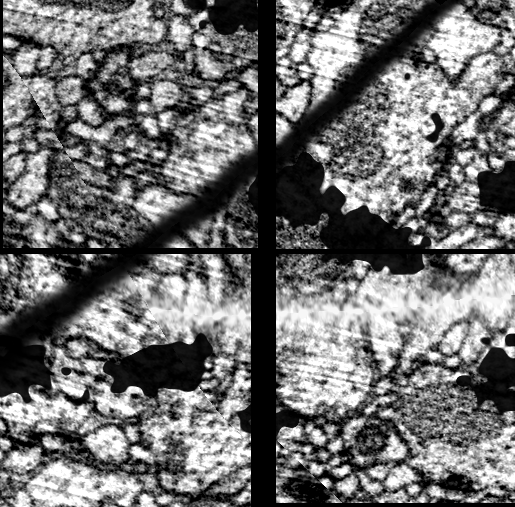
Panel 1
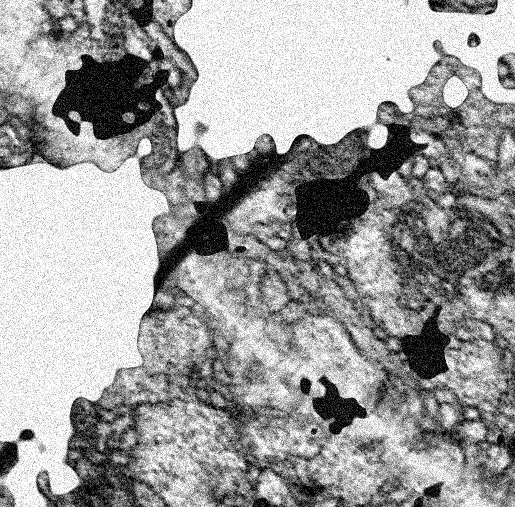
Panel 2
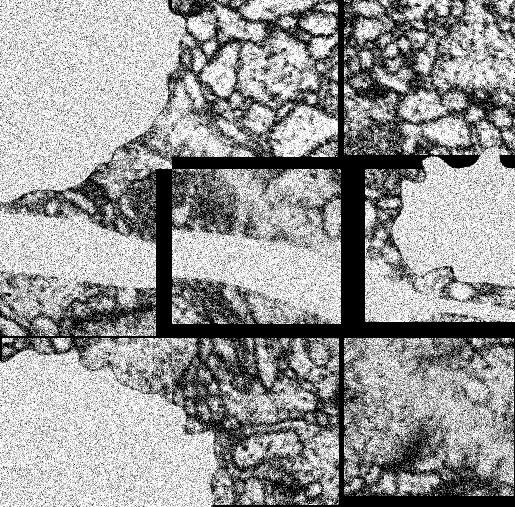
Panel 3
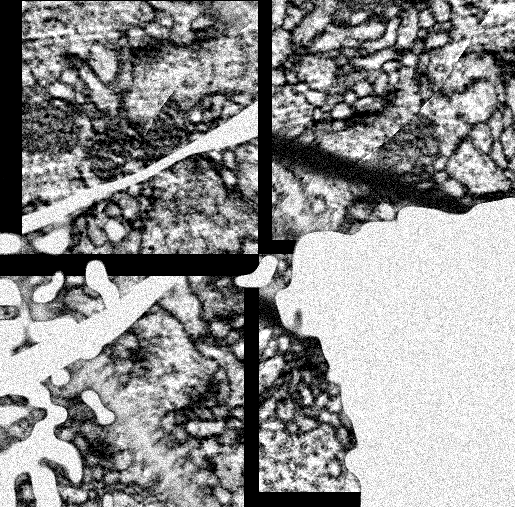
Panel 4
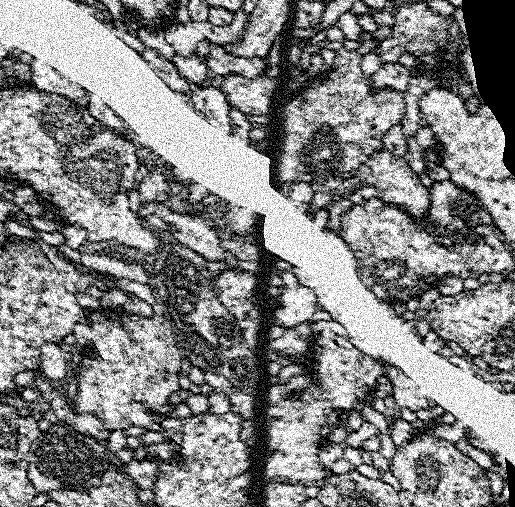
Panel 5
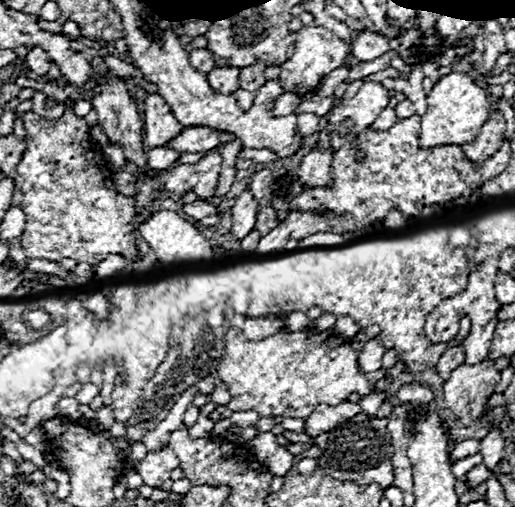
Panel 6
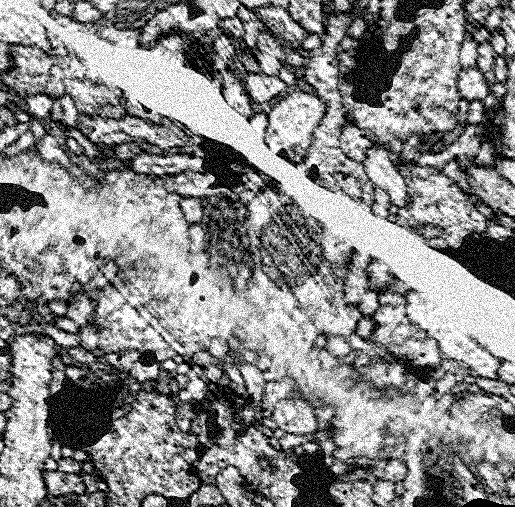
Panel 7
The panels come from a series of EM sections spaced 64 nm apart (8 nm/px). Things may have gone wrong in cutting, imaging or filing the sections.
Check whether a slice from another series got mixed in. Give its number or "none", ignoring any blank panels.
none

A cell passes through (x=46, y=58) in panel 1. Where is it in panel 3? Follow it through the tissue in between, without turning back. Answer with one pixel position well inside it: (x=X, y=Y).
(x=441, y=3)

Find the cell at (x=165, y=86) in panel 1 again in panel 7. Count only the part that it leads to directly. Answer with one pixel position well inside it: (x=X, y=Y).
(x=306, y=9)

